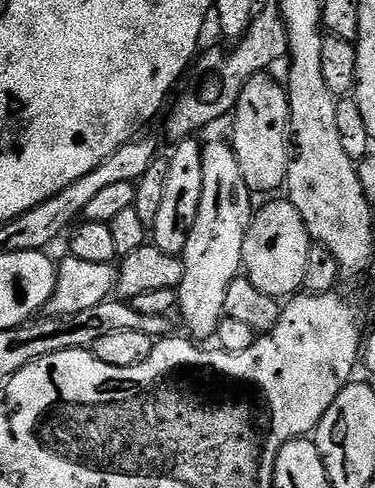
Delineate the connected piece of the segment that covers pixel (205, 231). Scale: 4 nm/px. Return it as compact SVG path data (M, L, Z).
M233 143L202 144L204 158L204 190L200 194L200 210L196 210L196 223L192 225L192 234L188 234L188 242L180 257L182 262L182 281L178 283L177 315L182 315L186 328L191 337L198 342L206 340L218 331L218 323L225 317L224 302L228 299L228 286L239 279L243 271L242 255L244 254L244 238L248 234L250 221L256 211L255 197L250 191L248 182L240 174L240 162L234 153Z

